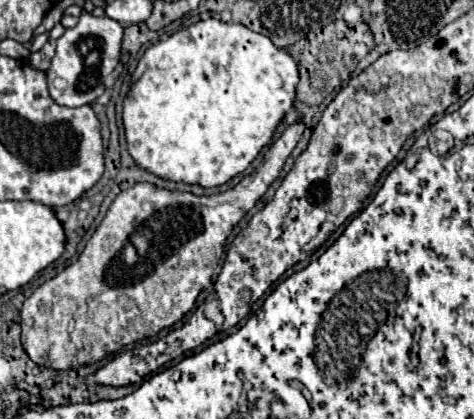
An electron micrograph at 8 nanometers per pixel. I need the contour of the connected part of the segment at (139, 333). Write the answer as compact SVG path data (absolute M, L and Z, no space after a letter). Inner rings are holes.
M302 122L288 126L288 130L284 130L284 134L264 154L264 162L260 162L258 168L252 174L244 176L234 188L222 194L196 196L192 192L178 192L178 190L170 192L150 182L138 182L132 188L120 192L114 198L112 206L108 208L108 214L104 216L102 224L88 240L78 262L68 266L64 272L56 274L52 280L44 282L24 302L20 326L22 326L22 346L28 358L38 366L46 366L46 368L76 370L80 366L94 364L110 354L116 354L122 346L154 338L160 330L182 320L192 310L198 294L212 282L214 268L218 266L226 238L230 236L232 228L244 218L248 210L254 208L254 204L262 198L268 186L280 176L280 170L286 158L292 154L294 146L298 144L302 132L304 132ZM134 234L146 234L148 252L136 252L136 260L130 264L122 250L126 248L126 244L130 244Z

